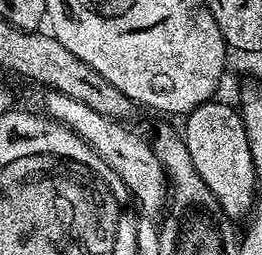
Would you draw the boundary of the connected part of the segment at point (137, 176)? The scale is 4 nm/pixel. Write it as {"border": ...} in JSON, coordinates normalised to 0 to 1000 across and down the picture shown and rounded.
{"border":[[[198,357],[168,373],[176,376],[168,439],[229,490],[279,506],[286,529],[313,537],[385,612],[393,639],[408,639],[408,655],[424,655],[424,671],[439,671],[439,686],[469,702],[519,816],[527,824],[538,816],[557,855],[595,855],[637,804],[637,698],[630,663],[607,639],[573,557],[557,541],[550,553],[531,525],[504,522],[489,506],[496,498],[489,486],[431,475],[408,451],[378,451],[378,435],[347,435],[347,420],[271,388],[271,373]]]}

